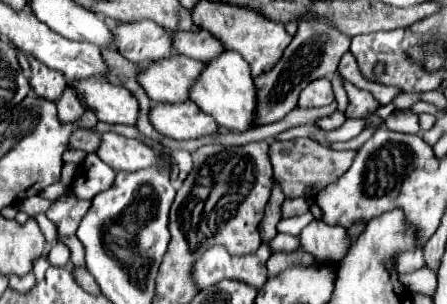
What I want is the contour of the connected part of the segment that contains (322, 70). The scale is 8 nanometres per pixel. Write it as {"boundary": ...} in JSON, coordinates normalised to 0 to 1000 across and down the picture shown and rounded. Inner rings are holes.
{"boundary":[[[673,72],[673,86],[664,92],[664,112],[655,118],[651,145],[642,151],[629,204],[620,204],[620,217],[611,217],[611,230],[584,243],[584,257],[570,257],[575,375],[570,375],[566,414],[593,414],[593,408],[638,388],[664,349],[664,322],[669,322],[673,296],[691,270],[700,270],[709,257],[732,257],[732,250],[745,250],[740,276],[745,276],[749,329],[754,329],[758,362],[772,368],[776,309],[767,289],[767,257],[749,230],[754,230],[763,184],[781,164],[781,145],[785,145],[785,125],[772,125],[772,112],[754,112],[754,99],[745,99],[745,86],[736,86],[727,72]]]}

